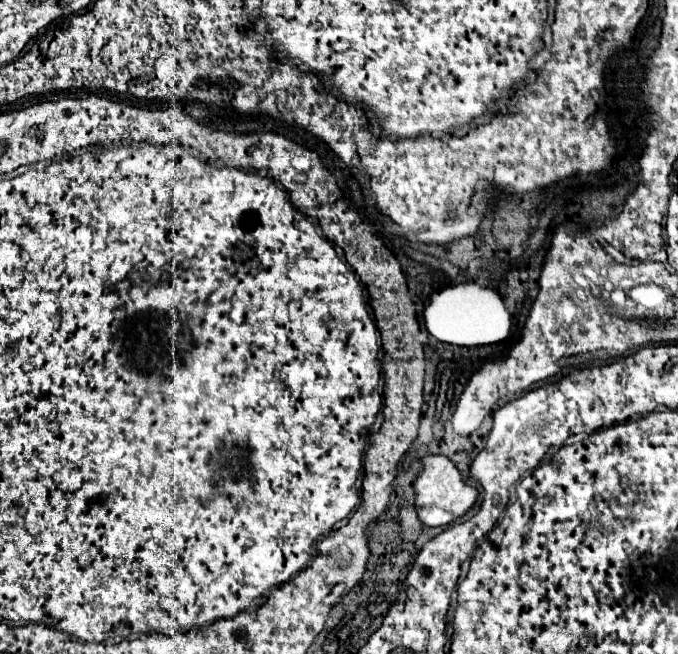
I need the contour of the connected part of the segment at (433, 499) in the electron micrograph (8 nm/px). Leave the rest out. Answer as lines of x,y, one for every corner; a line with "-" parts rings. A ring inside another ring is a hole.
436,454
436,456
426,456
422,462
424,462
424,470
420,472
414,484
418,518
426,526
448,526
474,506
478,498
478,490
468,480
462,478
462,474
458,472
456,464
450,458

